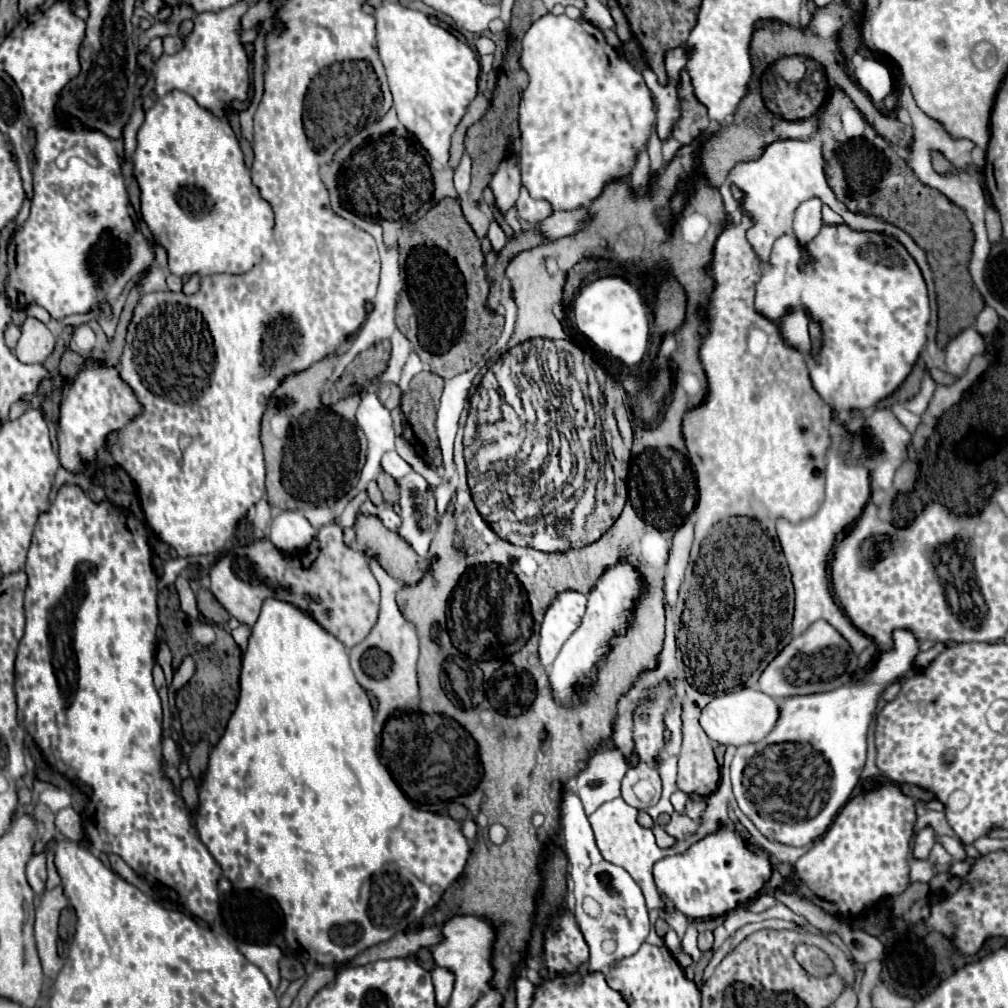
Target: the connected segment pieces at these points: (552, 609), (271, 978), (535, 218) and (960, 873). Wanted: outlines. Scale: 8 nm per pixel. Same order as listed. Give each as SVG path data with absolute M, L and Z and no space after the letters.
M568 590L558 594L556 600L548 606L540 632L540 660L544 666L550 666L554 662L562 644L580 626L586 602L588 600L584 594Z
M242 944L240 952L266 974L270 986L276 990L280 982L280 972L278 972L278 960L282 956L280 948L274 944Z
M526 188L520 190L516 210L518 210L520 220L530 222L530 224L538 224L538 222L546 220L548 216L552 216L552 206L546 200L534 200Z
M957 861L953 862L950 866L948 873L957 878L965 878L970 871L971 864L967 861Z

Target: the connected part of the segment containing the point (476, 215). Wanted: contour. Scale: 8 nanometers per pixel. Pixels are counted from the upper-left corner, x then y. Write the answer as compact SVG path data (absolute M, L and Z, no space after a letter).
M462 200L460 204L462 204L464 218L468 220L468 224L470 224L472 230L476 232L476 236L478 236L478 238L484 238L484 236L488 234L488 224L490 224L488 216L486 216L476 204L472 204L472 202L468 202L468 200Z

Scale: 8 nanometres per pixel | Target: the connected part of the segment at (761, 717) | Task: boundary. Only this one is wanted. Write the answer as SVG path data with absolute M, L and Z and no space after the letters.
M744 688L726 696L714 698L700 716L700 726L708 734L710 740L724 744L724 746L742 746L748 742L760 742L776 724L778 720L778 702L760 692L758 688Z

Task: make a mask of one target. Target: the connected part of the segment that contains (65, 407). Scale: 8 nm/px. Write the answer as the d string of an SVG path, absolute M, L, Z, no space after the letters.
M98 360L88 362L86 368L76 376L70 384L68 394L60 404L60 426L58 426L58 442L60 442L60 464L70 472L80 472L82 460L96 460L96 450L106 448L106 434L128 424L136 414L140 414L142 406L134 392L120 380L116 368L106 368Z

